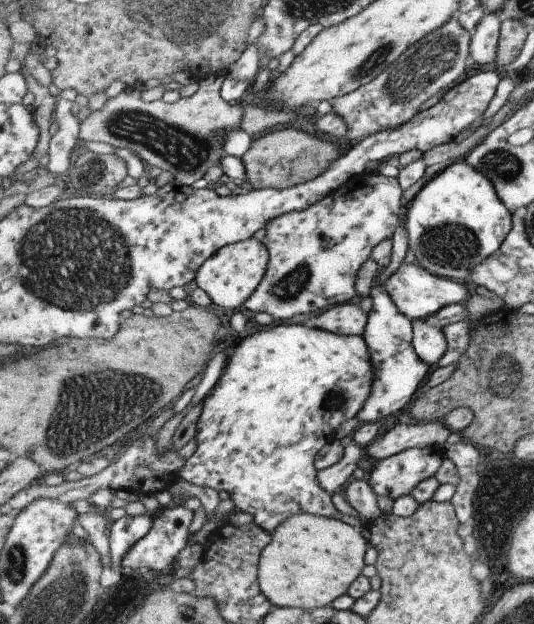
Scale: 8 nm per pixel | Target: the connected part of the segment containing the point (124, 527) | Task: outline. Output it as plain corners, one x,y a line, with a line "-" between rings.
147,513
141,516
124,516
112,523
109,531
109,545
111,545
111,568
123,567
123,559
129,550
153,529
154,515

